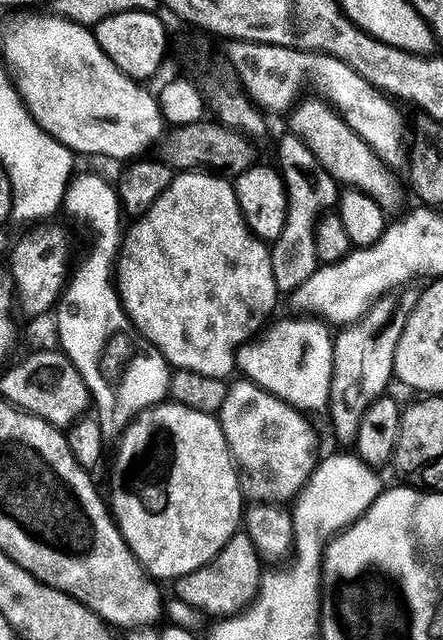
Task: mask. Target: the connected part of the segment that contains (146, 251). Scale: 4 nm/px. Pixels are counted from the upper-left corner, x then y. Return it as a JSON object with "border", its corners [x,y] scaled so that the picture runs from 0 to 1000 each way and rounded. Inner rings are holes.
{"border":[[[436,266],[400,273],[375,303],[339,322],[327,338],[314,339],[298,358],[282,361],[271,384],[271,405],[262,408],[262,453],[282,488],[289,491],[298,511],[332,536],[341,538],[379,563],[391,577],[409,581],[436,581],[438,584],[465,584],[474,591],[492,591],[501,595],[517,592],[521,581],[535,580],[533,553],[571,530],[607,505],[605,492],[623,481],[623,463],[628,452],[619,441],[619,422],[614,420],[614,397],[607,383],[594,375],[578,373],[560,361],[546,341],[546,328],[537,322],[530,292],[512,280],[488,272],[472,272],[460,266]]]}

